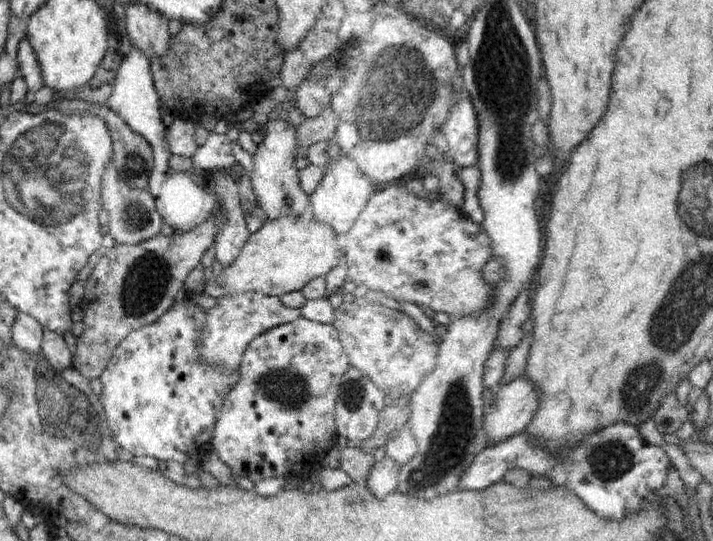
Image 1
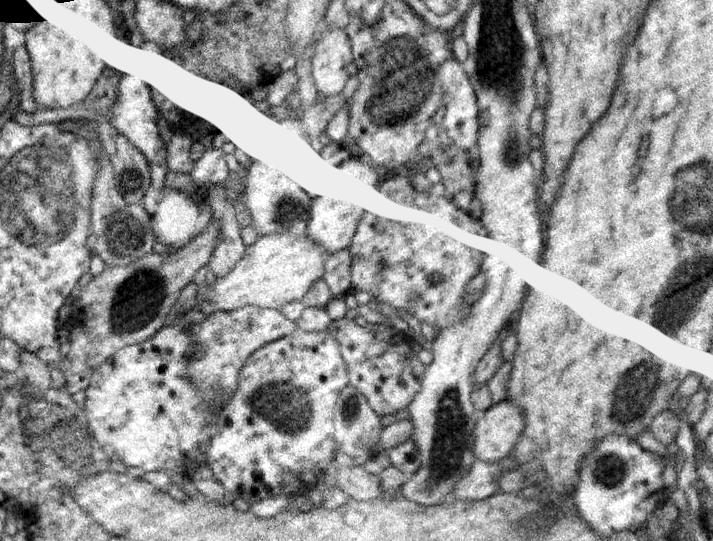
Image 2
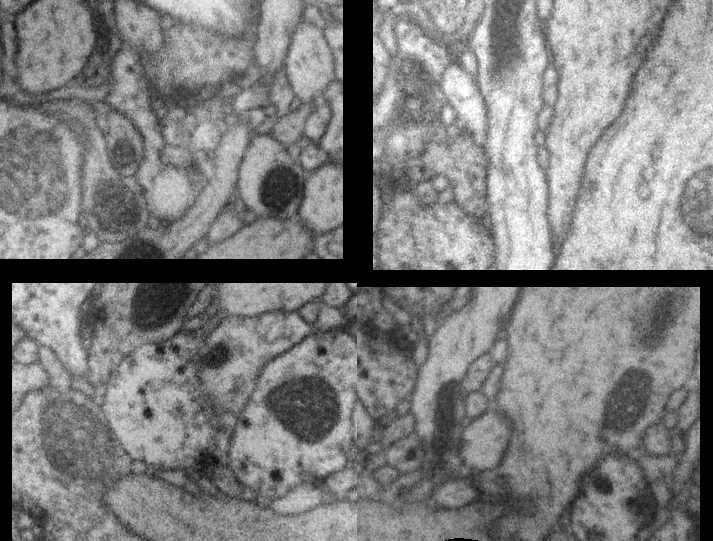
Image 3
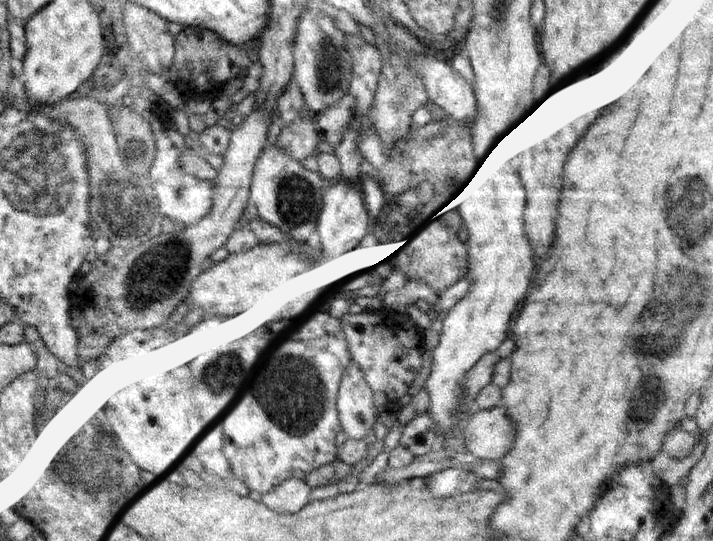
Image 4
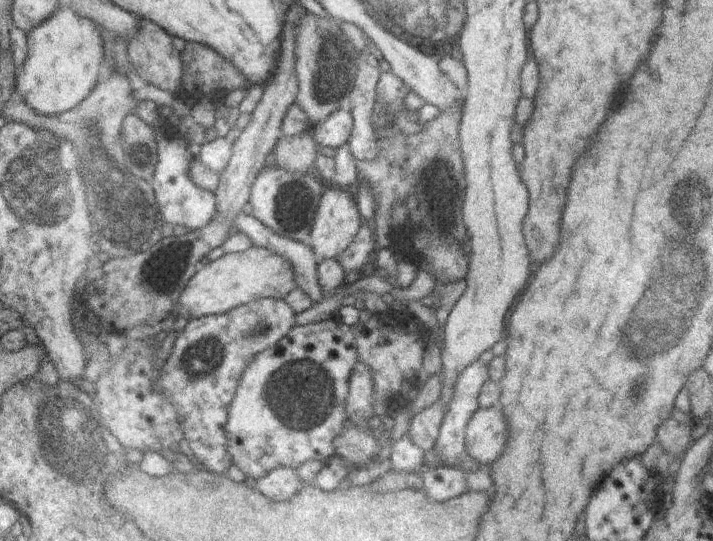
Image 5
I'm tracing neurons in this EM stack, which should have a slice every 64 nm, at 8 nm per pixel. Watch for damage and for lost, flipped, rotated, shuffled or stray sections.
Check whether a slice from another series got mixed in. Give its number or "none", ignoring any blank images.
none

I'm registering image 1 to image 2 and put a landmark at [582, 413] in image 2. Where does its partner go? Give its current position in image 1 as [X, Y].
[588, 406]

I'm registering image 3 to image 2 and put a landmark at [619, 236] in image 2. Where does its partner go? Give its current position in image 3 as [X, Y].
[631, 242]

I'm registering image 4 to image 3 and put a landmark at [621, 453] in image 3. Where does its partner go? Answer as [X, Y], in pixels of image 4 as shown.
[640, 450]

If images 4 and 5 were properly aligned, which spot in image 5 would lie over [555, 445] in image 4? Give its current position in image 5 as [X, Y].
[553, 437]

